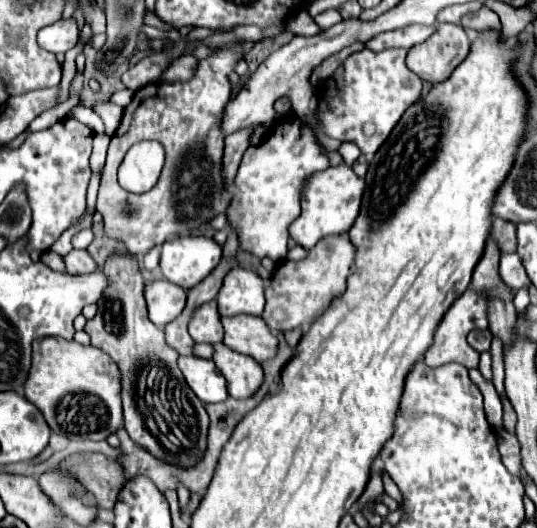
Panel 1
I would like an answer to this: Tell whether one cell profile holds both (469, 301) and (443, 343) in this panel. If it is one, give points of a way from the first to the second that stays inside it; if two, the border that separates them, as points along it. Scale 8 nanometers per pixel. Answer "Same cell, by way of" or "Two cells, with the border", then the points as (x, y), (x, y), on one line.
Same cell, by way of (454, 325)

